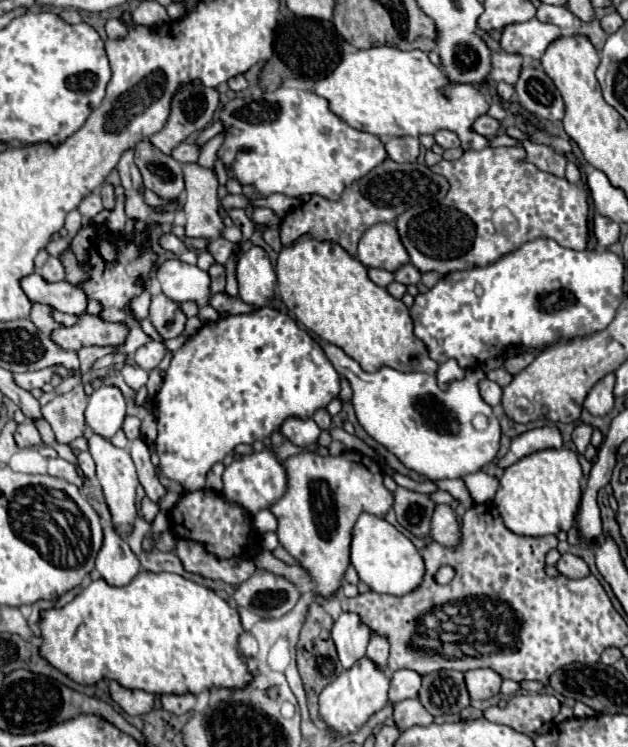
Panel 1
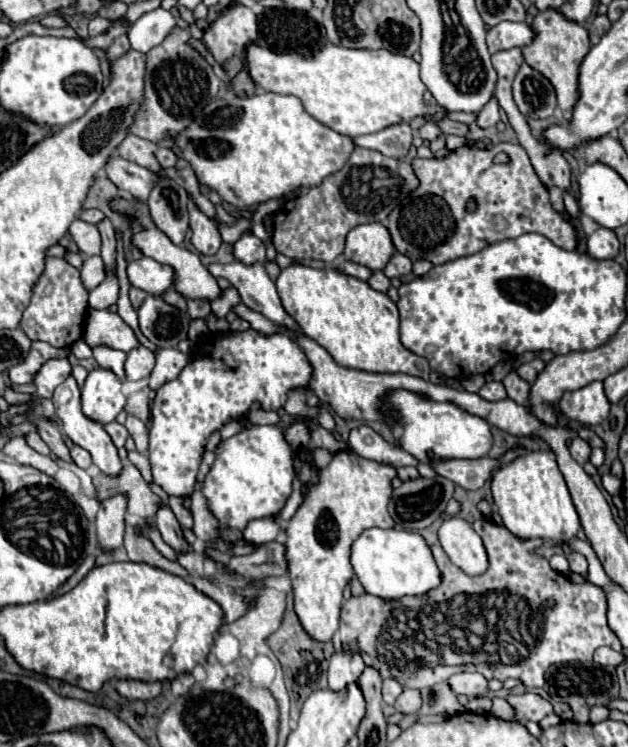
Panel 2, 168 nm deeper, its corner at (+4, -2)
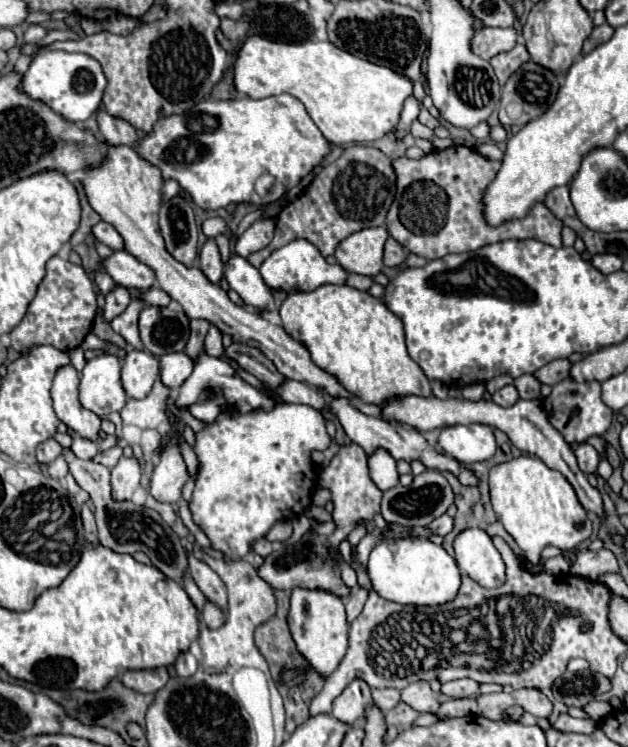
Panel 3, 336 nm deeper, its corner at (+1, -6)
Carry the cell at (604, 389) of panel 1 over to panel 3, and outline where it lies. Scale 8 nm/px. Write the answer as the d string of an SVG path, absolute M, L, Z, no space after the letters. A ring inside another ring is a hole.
M562 380L552 386L550 396L540 398L540 404L550 420L550 424L564 436L568 444L582 444L590 436L602 436L612 424L612 410L600 398L600 382L576 382Z

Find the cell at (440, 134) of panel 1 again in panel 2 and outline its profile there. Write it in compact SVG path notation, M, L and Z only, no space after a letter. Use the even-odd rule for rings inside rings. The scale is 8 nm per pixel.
M427 122L427 124L423 124L423 126L421 126L419 134L421 134L421 138L425 138L425 140L435 140L435 138L439 138L443 132L441 132L441 128L439 128L437 124Z

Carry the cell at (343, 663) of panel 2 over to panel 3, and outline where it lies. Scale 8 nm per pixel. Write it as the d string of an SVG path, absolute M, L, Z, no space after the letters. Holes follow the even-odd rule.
M354 680L336 700L332 708L332 716L336 720L342 720L348 726L354 726L360 722L366 714L366 710L372 706L370 688L362 680Z

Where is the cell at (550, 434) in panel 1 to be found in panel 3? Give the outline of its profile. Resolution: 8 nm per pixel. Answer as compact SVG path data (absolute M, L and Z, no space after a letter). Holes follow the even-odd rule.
M342 396L330 398L330 402L328 402L326 406L328 406L330 414L334 414L334 416L340 420L340 424L342 424L342 428L346 430L348 438L350 438L352 442L360 444L360 446L366 450L366 454L370 454L370 452L374 452L376 448L382 446L382 448L386 448L396 460L400 460L400 458L404 458L404 460L408 460L408 462L412 462L412 460L422 460L422 462L426 464L426 468L432 468L432 470L436 468L436 470L450 470L450 472L454 472L454 474L460 478L462 484L472 486L472 484L478 482L476 476L474 476L470 470L466 470L466 468L460 466L458 460L454 460L454 458L450 458L450 456L446 456L446 454L442 454L442 452L436 452L434 446L432 446L420 432L402 428L402 426L392 424L392 422L386 422L386 420L382 420L382 418L366 416L366 414L362 414L362 412L354 406L354 402L352 402L350 398L342 398Z

